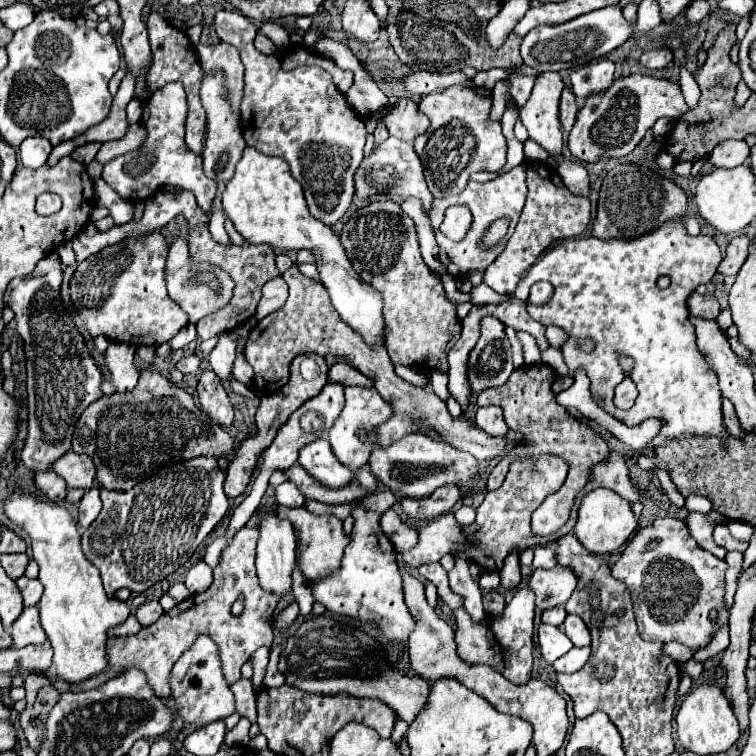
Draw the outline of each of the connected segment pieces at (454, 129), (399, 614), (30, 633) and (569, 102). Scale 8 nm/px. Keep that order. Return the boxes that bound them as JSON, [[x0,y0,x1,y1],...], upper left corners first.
[[415,86,507,198],[311,508,413,640],[11,608,47,648],[559,86,579,132]]

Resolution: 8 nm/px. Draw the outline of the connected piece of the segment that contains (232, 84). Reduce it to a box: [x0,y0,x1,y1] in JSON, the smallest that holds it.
[196,42,243,110]

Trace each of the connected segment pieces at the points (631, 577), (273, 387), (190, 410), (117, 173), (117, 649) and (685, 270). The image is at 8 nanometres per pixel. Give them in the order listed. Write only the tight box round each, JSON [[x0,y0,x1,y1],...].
[[613,518,729,648],[245,264,509,460],[73,370,233,490],[103,82,217,212],[9,526,281,698],[513,222,729,446]]

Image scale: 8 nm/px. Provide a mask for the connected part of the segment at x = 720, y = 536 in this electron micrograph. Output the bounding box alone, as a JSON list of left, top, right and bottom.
[713,524,749,552]

